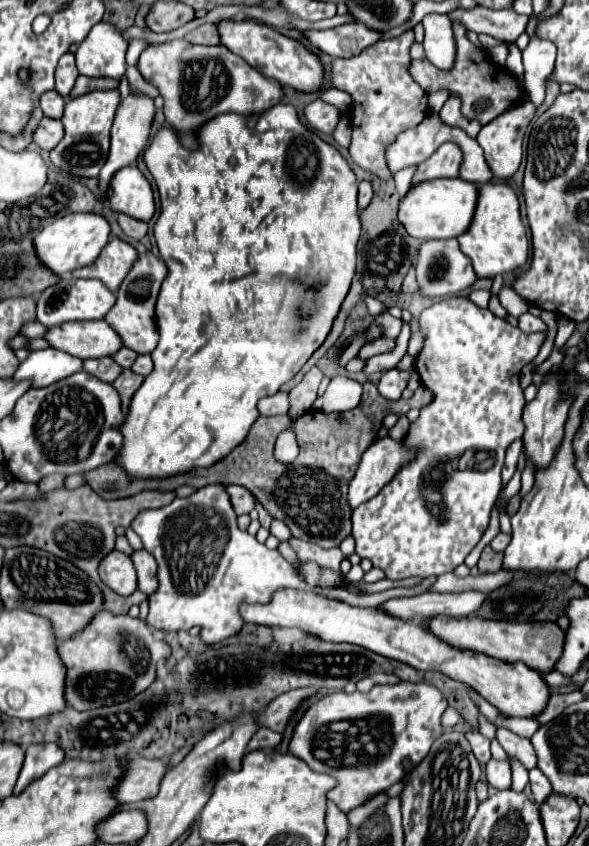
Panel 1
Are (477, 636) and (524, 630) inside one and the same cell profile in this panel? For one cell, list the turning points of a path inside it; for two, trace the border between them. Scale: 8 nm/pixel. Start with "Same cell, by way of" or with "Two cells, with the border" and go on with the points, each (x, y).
Same cell, by way of (500, 625)

